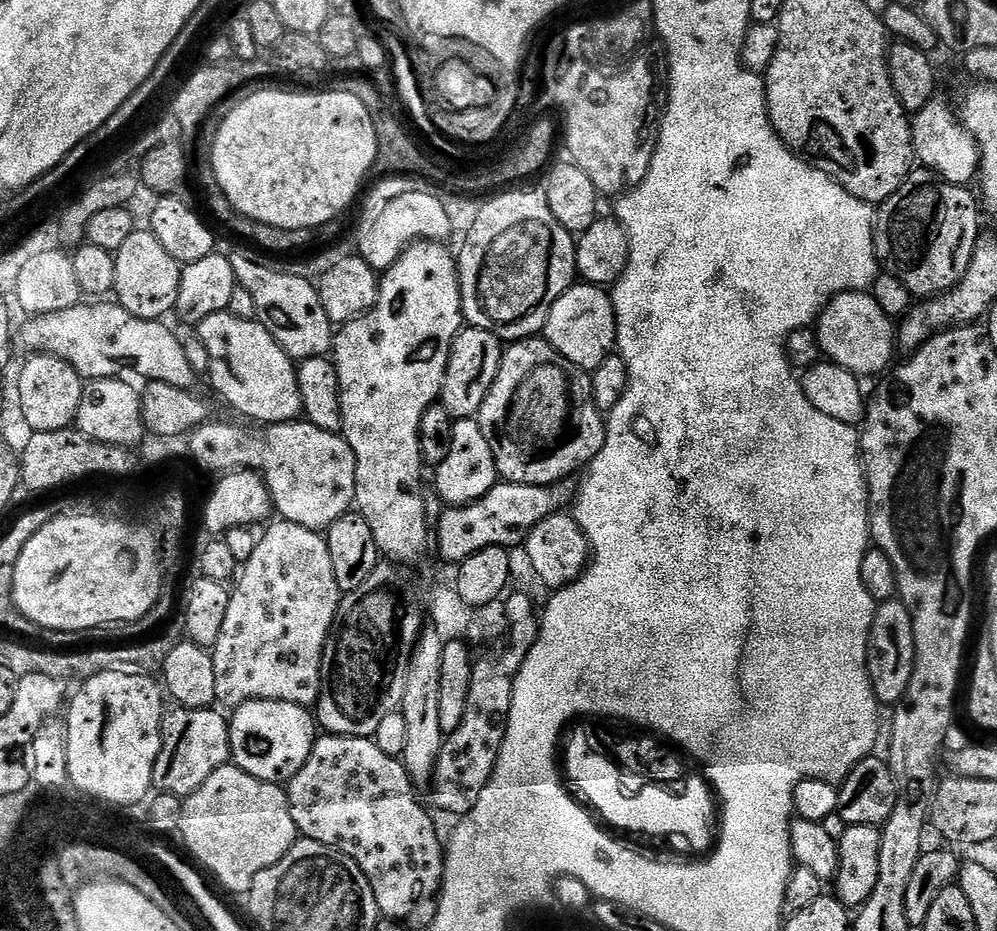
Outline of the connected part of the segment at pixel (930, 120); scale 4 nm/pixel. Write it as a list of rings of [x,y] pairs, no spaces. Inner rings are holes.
[[[933,98],[911,117],[912,150],[917,161],[925,169],[951,184],[971,185],[977,179],[980,170],[980,147],[964,125],[958,122],[953,105],[941,98]]]

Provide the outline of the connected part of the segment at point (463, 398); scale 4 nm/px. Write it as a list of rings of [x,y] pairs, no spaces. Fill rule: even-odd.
[[[465,327],[456,336],[448,355],[446,374],[442,382],[439,403],[452,415],[453,421],[470,420],[479,413],[494,378],[500,373],[505,345],[494,334],[481,328]]]

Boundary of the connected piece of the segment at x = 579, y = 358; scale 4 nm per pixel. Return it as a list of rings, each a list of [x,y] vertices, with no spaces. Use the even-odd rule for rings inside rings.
[[[583,282],[573,283],[554,302],[550,314],[544,323],[543,339],[562,358],[574,362],[574,366],[591,374],[596,371],[616,348],[616,311],[612,297],[603,287]]]

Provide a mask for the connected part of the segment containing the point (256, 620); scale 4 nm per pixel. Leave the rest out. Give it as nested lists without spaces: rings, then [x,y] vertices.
[[[283,518],[277,519],[277,521],[277,524],[269,523],[267,525],[269,528],[261,534],[260,541],[253,546],[248,561],[245,564],[243,561],[242,567],[235,577],[234,587],[231,589],[232,597],[230,598],[230,606],[226,610],[226,618],[222,622],[222,634],[218,634],[218,642],[213,644],[210,649],[212,661],[214,662],[216,704],[224,710],[235,710],[240,704],[244,704],[248,700],[282,700],[284,702],[294,702],[302,705],[303,708],[311,709],[320,696],[324,647],[328,641],[328,636],[332,633],[332,624],[336,620],[336,611],[340,608],[342,593],[338,586],[338,578],[334,578],[334,562],[330,562],[327,539],[315,528],[298,526],[294,522]]]

